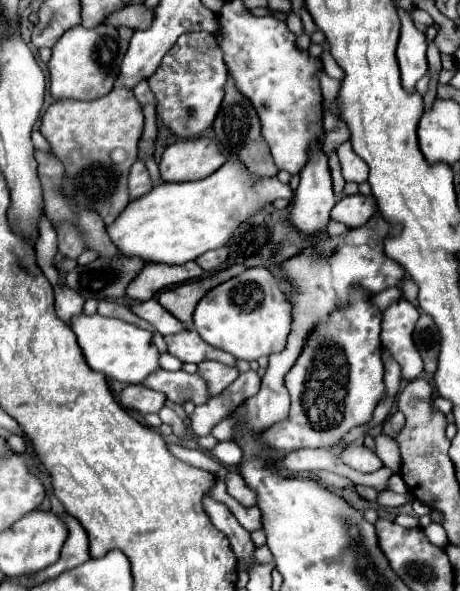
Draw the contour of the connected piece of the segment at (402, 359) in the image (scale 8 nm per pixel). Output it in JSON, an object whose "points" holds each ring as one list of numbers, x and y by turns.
{"points":[[404,297,392,303,384,311,382,319,382,345,394,355,394,359,402,367,402,379,416,379,424,371,424,363,420,353,416,351,412,333,420,311,416,305,406,301]]}

